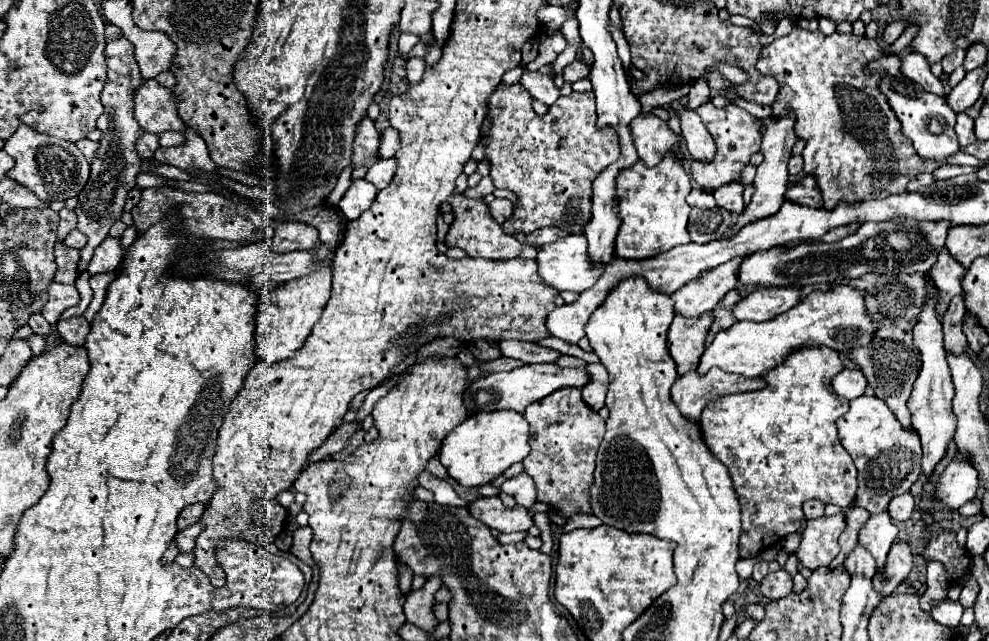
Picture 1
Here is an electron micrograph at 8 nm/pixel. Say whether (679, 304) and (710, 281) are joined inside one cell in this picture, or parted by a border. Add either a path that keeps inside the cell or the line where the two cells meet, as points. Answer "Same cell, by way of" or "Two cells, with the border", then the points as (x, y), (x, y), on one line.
Same cell, by way of (687, 308)

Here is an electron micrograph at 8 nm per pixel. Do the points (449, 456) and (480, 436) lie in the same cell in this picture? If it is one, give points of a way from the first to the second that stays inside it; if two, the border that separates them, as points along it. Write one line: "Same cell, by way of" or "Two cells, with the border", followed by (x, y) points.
Same cell, by way of (462, 439)

